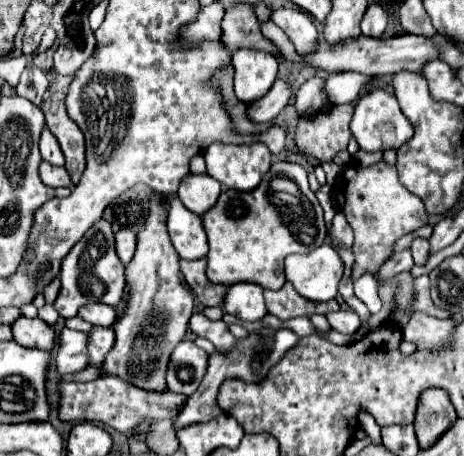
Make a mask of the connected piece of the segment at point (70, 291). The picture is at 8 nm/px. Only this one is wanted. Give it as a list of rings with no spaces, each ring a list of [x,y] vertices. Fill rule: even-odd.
[[[100,219],[64,257],[60,267],[60,281],[62,279],[64,285],[60,287],[60,293],[54,301],[54,309],[64,319],[74,317],[86,303],[106,303],[112,307],[118,305],[124,291],[124,265],[120,263],[120,259],[116,259],[114,233],[108,221]]]

